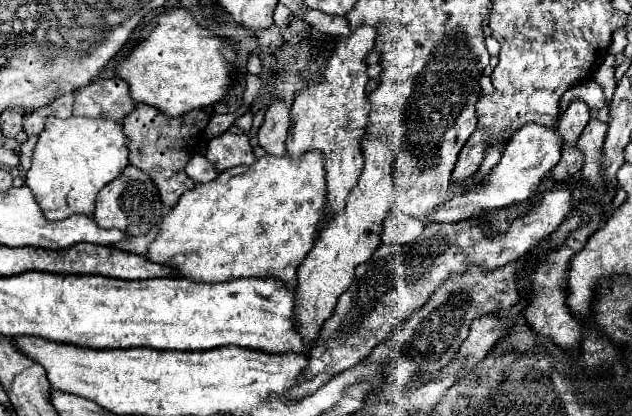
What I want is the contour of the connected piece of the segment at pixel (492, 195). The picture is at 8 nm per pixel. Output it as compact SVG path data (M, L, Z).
M539 123L523 125L519 131L515 131L511 135L511 139L505 145L505 151L501 155L501 161L491 169L491 173L487 175L483 185L439 205L439 209L435 209L435 213L433 213L433 221L437 221L437 223L463 221L463 219L479 215L481 211L493 211L493 209L501 209L501 207L531 199L533 193L537 191L535 187L539 187L541 179L545 175L549 175L549 171L559 161L561 143L563 143L563 139L555 127L545 127Z

